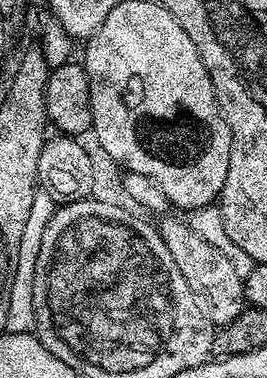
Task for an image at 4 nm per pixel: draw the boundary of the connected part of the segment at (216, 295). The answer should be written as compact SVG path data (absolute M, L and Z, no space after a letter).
M166 216L161 219L160 233L164 244L168 244L168 252L172 252L172 260L176 260L176 268L180 268L180 276L184 276L184 284L192 292L192 300L196 300L196 308L204 312L211 327L217 328L236 320L240 312L247 309L244 296L244 284L240 276L236 276L236 268L232 268L232 260L220 252L220 248L212 248L208 240L196 236L192 232L189 221Z

